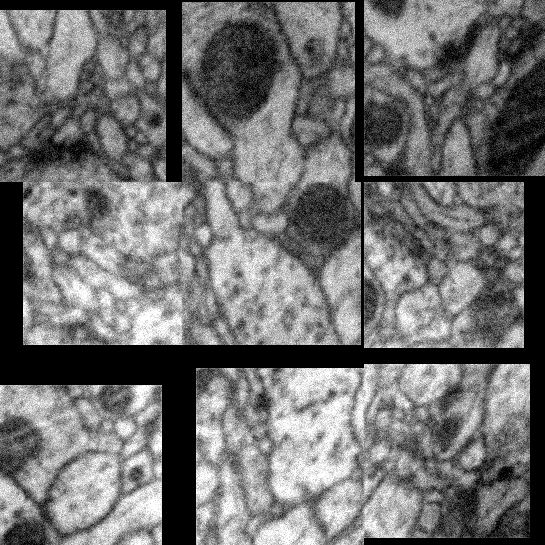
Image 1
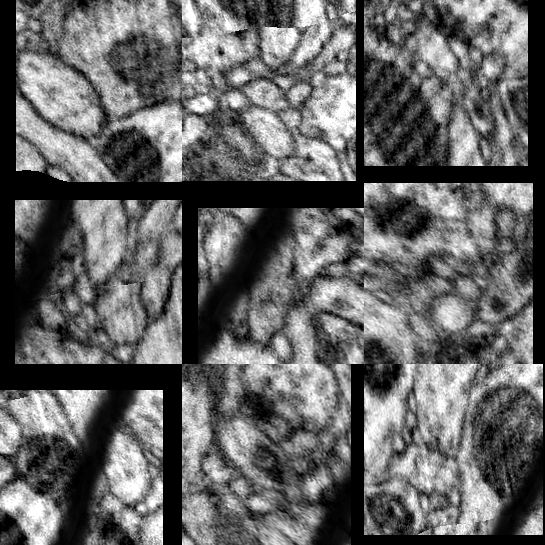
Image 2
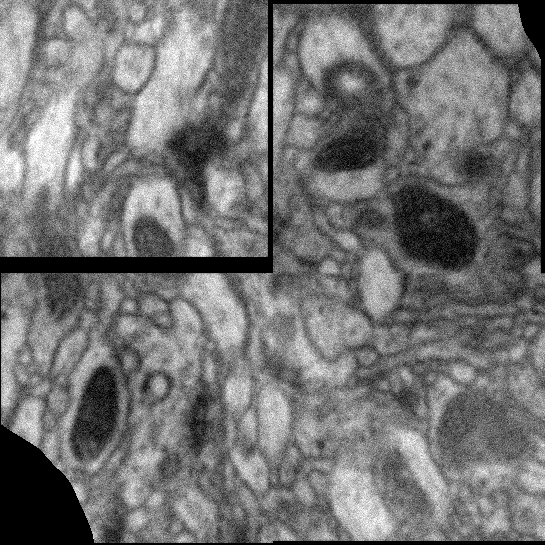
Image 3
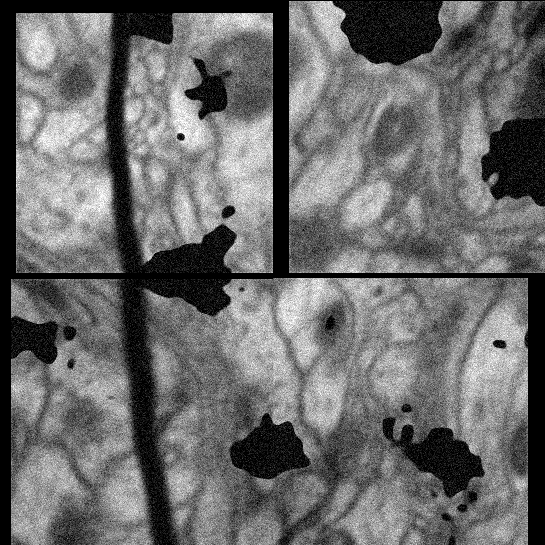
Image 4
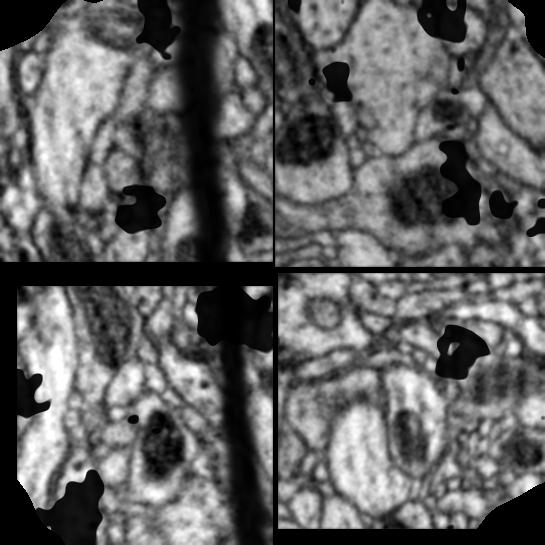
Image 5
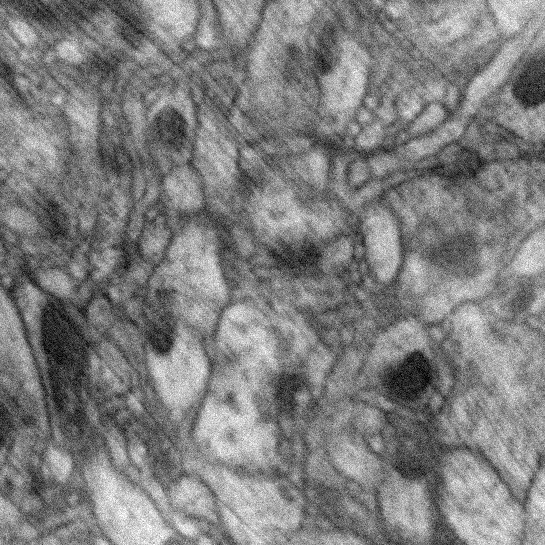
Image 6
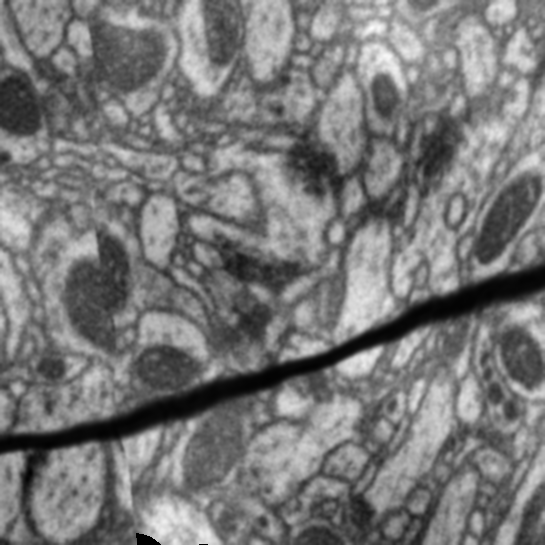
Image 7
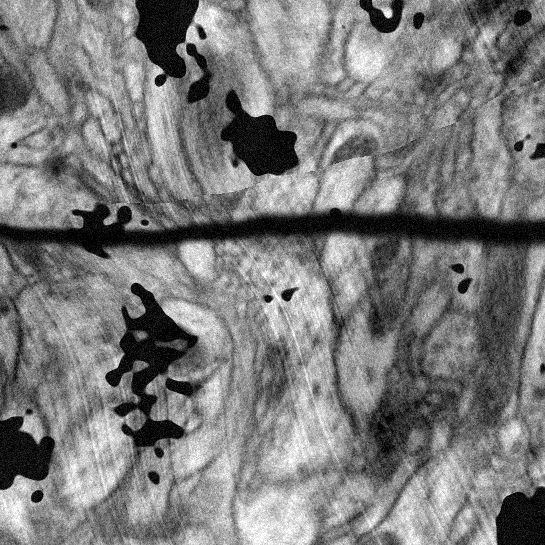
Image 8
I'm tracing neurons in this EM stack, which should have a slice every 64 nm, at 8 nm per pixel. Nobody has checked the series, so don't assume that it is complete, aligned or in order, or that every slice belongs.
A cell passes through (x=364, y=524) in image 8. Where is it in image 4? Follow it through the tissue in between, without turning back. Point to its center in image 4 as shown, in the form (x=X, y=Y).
(x=344, y=496)

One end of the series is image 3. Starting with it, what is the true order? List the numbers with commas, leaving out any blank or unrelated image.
3, 7, 5, 6, 8, 4, 1, 2

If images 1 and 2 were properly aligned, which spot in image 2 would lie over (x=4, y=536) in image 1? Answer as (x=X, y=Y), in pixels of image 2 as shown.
(x=155, y=150)

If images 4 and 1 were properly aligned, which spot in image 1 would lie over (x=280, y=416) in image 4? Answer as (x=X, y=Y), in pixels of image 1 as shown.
(x=330, y=415)

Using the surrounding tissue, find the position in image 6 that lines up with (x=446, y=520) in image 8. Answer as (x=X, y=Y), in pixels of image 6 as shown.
(x=116, y=543)

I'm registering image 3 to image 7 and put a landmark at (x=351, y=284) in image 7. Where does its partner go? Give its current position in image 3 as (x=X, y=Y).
(x=228, y=291)

